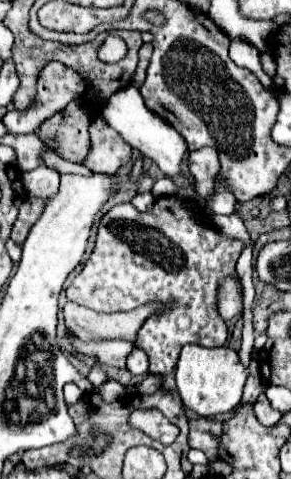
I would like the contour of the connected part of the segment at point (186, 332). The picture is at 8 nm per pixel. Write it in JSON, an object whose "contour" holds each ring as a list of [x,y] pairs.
{"contour":[[[165,195],[159,197],[151,211],[139,213],[131,203],[117,205],[103,215],[97,243],[87,259],[81,273],[73,279],[71,287],[67,289],[67,299],[89,307],[97,313],[117,313],[117,311],[131,311],[147,301],[171,301],[175,299],[175,307],[171,307],[163,317],[151,317],[143,323],[137,337],[137,347],[149,355],[149,371],[155,375],[169,375],[179,359],[179,351],[187,343],[197,343],[203,347],[221,347],[227,339],[227,325],[217,311],[217,291],[219,281],[225,277],[235,277],[235,263],[243,251],[245,243],[239,239],[231,239],[219,233],[213,225],[209,225],[203,215],[181,197]]]}

